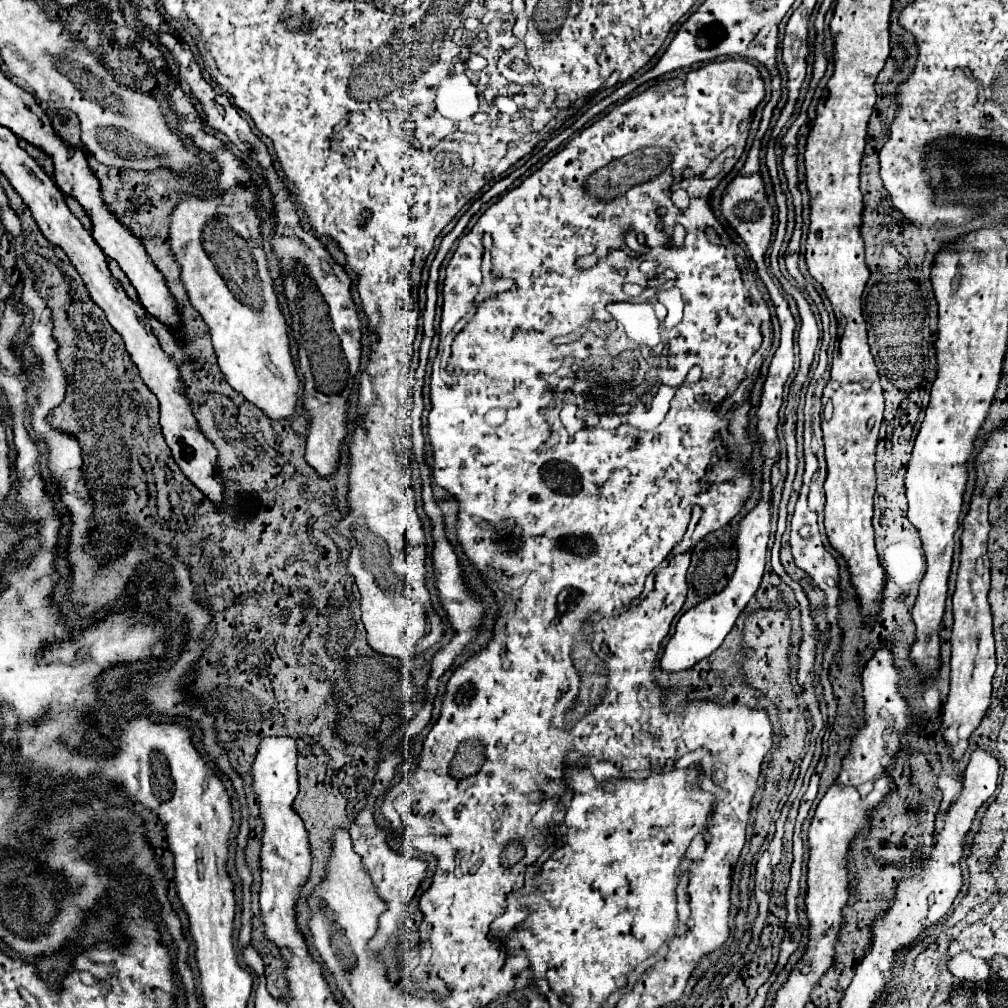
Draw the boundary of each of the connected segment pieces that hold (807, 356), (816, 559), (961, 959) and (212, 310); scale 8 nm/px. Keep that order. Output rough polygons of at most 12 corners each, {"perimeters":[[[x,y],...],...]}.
{"perimeters":[[[786,288],[798,304],[802,326],[798,336],[800,370],[804,382],[818,344],[818,326],[802,290]],[[808,480],[792,516],[794,562],[838,600],[838,564],[824,548],[816,512],[806,506]],[[960,952],[946,962],[958,980],[986,980],[990,966]],[[220,146],[172,250],[228,384],[292,420],[300,380],[258,230]]]}

